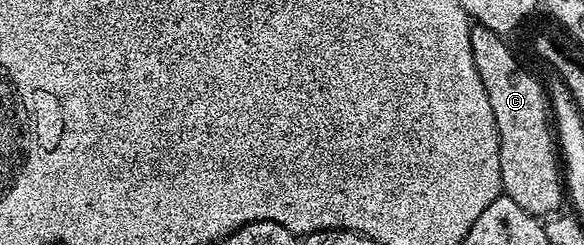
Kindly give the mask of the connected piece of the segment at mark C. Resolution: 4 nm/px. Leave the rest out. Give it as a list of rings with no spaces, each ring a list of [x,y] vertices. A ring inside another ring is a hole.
[[[472,26],[471,36],[469,37],[469,45],[473,49],[473,65],[477,65],[477,77],[481,77],[481,85],[485,85],[485,93],[489,97],[489,105],[493,109],[493,117],[497,121],[497,133],[499,134],[499,156],[501,157],[501,185],[503,186],[502,194],[508,195],[513,201],[517,201],[517,205],[521,205],[521,209],[525,209],[529,214],[536,217],[551,217],[560,210],[559,207],[563,203],[563,191],[565,195],[565,179],[561,174],[561,155],[557,150],[557,135],[553,130],[553,119],[549,114],[549,95],[543,92],[543,87],[519,64],[519,59],[513,52],[507,48],[508,40],[504,36],[493,33],[493,29],[485,29],[484,27]]]

